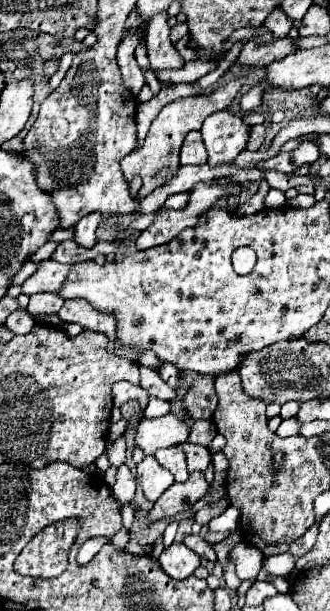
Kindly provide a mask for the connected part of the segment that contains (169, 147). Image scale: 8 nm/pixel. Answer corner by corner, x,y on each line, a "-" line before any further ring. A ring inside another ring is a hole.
233,78
227,86
217,88
211,94
197,94
197,96
189,96
189,98
177,98
175,102
161,108
159,116
153,120
153,124
149,128
149,134
147,134
143,146
137,146
131,154
127,154
119,162
123,174
127,176
127,182
131,182
131,178
135,178
135,176
141,176
141,180
143,180
143,186
141,186
139,194
135,196
137,202
143,200
147,194
151,194
155,188
169,182
177,174
177,170
179,170
179,148
181,148
187,132
201,130
201,124
207,116
211,116
219,110
225,110
231,104
231,100
237,96
241,86
243,86
243,78

